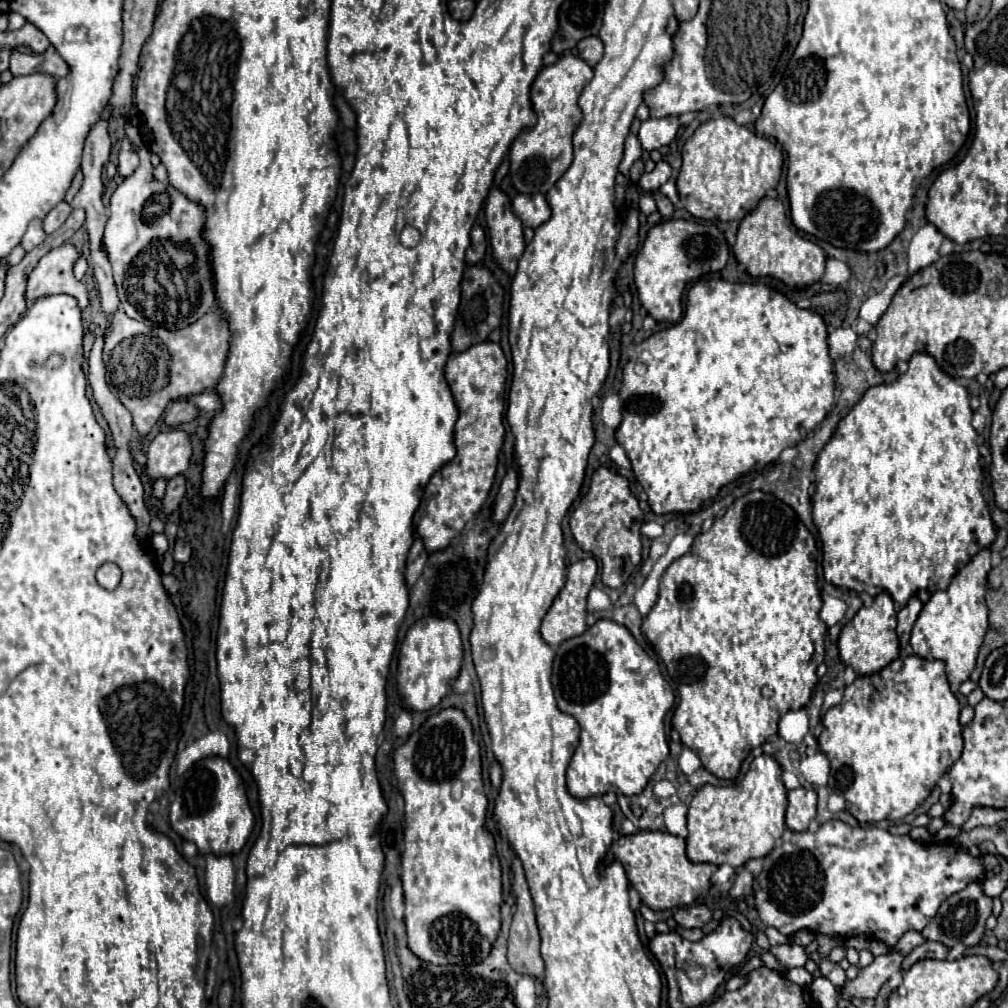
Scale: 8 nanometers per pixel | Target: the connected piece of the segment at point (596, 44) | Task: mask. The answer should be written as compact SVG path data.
M597 36L583 38L583 42L579 42L577 50L579 50L579 58L583 58L589 66L595 66L599 62L599 58L603 56L603 42Z

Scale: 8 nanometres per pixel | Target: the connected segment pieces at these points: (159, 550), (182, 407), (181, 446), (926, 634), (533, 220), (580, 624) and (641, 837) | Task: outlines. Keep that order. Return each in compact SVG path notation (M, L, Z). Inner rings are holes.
M164 533L154 534L151 547L156 554L163 555L170 548L170 542Z
M177 400L173 402L169 408L167 408L167 414L165 414L165 424L169 428L177 428L179 424L185 424L185 422L191 422L195 416L197 416L197 408L193 404L189 404L187 400Z
M169 430L155 436L147 448L145 474L151 480L173 478L189 468L191 442L183 430Z
M983 548L959 574L955 574L947 590L939 590L929 598L911 630L913 652L927 660L943 660L947 664L947 680L951 684L965 682L975 668L975 660L987 632L985 586L989 570L991 550Z
M517 194L511 202L511 208L523 226L529 228L537 228L547 222L547 218L551 218L551 208L543 194Z
M585 558L585 560L579 560L579 562L569 566L567 582L561 588L561 592L557 594L553 606L549 608L549 612L545 614L545 618L541 622L541 636L553 648L557 648L563 640L579 636L579 634L583 634L587 630L587 624L585 624L587 594L589 594L593 582L595 582L595 576L597 576L597 562L595 562L595 558Z
M637 832L633 836L621 836L613 842L611 850L609 850L609 858L619 858L629 882L635 886L635 890L639 892L643 904L647 904L653 910L667 910L667 908L677 908L677 906L689 906L693 904L703 892L707 892L711 888L709 878L717 872L715 864L695 864L687 858L685 854L685 840L681 836L673 836L669 832Z

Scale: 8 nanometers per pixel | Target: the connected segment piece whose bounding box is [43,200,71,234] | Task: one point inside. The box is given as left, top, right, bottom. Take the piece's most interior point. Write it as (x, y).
(56, 217)

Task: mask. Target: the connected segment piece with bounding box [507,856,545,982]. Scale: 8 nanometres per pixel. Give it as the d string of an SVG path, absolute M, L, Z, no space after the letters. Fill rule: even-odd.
M513 856L513 874L515 874L515 894L517 894L517 910L513 914L513 924L509 932L509 964L515 972L527 974L543 982L545 966L539 956L539 930L535 924L533 900L525 882L523 866Z

